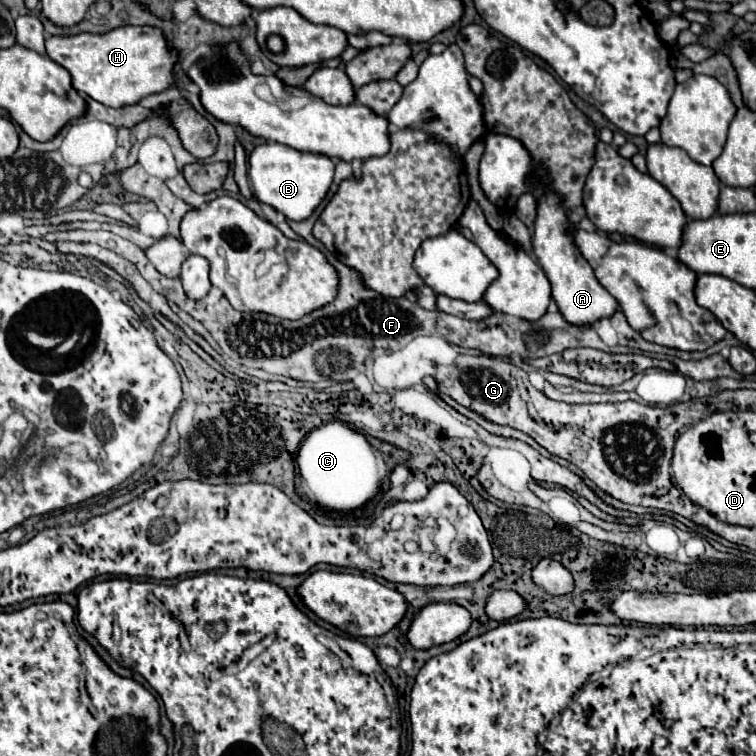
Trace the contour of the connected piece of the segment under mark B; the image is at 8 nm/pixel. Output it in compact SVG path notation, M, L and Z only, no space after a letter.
M273 141L257 145L249 155L249 177L253 183L255 199L281 211L291 221L303 221L315 211L315 207L329 191L333 171L335 163L327 155L301 153Z

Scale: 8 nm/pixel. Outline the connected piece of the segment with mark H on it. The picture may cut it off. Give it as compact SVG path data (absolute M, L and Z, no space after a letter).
M117 27L103 35L79 33L71 37L47 37L47 57L65 67L71 75L71 85L77 93L83 93L107 107L135 105L147 95L155 95L175 85L173 63L177 51L167 49L165 37L155 27Z

